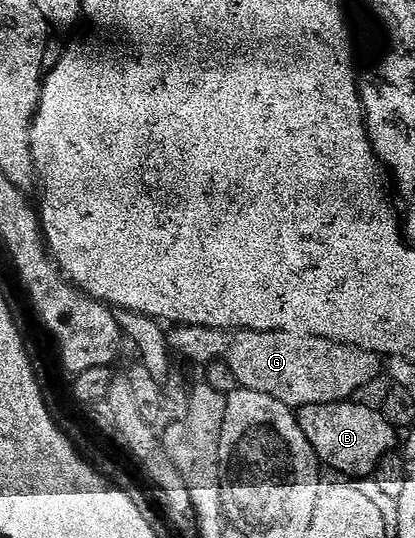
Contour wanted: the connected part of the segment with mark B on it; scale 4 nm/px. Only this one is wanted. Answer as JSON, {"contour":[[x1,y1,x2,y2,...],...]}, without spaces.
{"contour":[[351,400,330,405,303,405,296,410,297,422,311,443,313,454,322,466,330,465,337,475,365,473,374,470,381,458,390,452,395,429,376,409,354,405]]}

